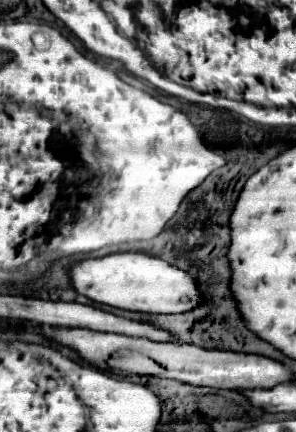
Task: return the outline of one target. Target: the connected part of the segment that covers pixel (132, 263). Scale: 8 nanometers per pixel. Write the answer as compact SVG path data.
M112 253L102 259L86 259L72 265L70 279L74 289L92 301L128 311L182 313L202 303L202 293L190 273L144 253Z

